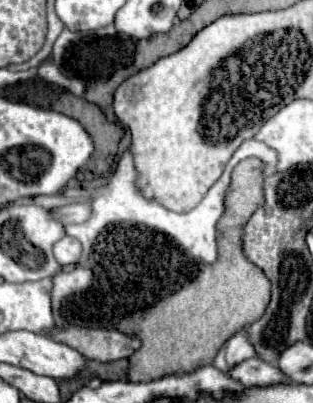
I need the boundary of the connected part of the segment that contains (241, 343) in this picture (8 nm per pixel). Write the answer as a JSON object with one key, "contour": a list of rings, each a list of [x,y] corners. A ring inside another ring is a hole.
{"contour":[[[243,329],[239,333],[235,333],[231,339],[225,341],[225,345],[219,349],[219,353],[213,361],[213,367],[227,373],[235,365],[239,365],[239,361],[245,361],[245,359],[251,359],[251,357],[257,357],[257,353],[247,339],[247,331]]]}

